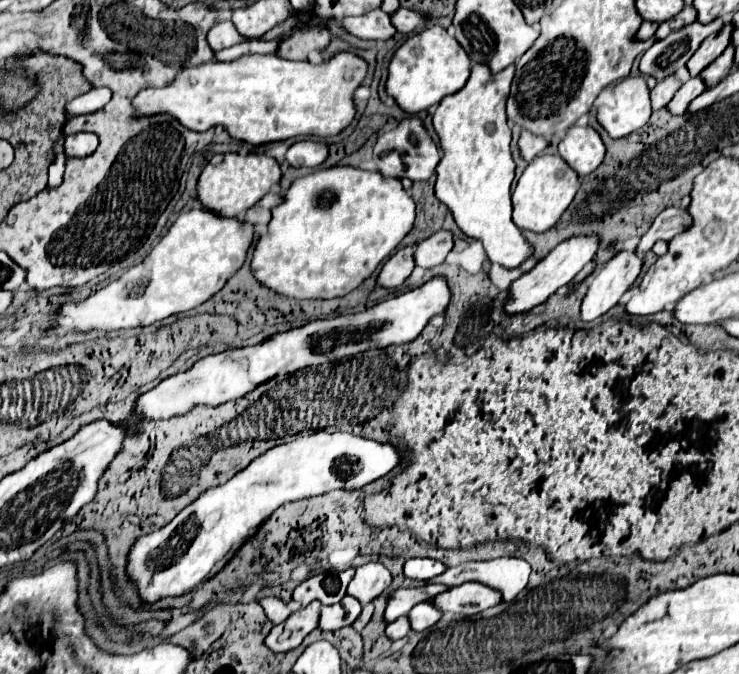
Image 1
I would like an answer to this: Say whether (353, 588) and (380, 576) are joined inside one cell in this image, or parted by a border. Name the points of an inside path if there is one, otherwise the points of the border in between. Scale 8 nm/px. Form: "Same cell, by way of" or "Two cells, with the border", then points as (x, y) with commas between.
Same cell, by way of (371, 577)

